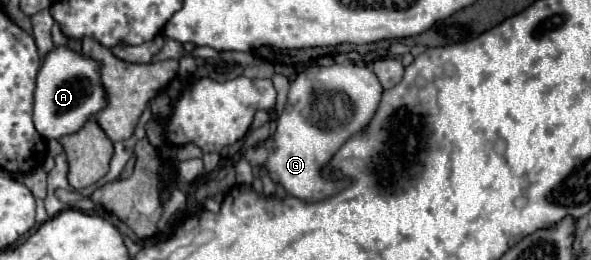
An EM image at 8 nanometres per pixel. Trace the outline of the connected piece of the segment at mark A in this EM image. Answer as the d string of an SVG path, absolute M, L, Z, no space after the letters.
M54 48L44 66L38 72L34 94L34 126L44 138L60 138L72 134L84 126L84 122L104 106L104 86L100 86L100 74L96 74L96 62L88 62L84 54L76 54L68 48Z

